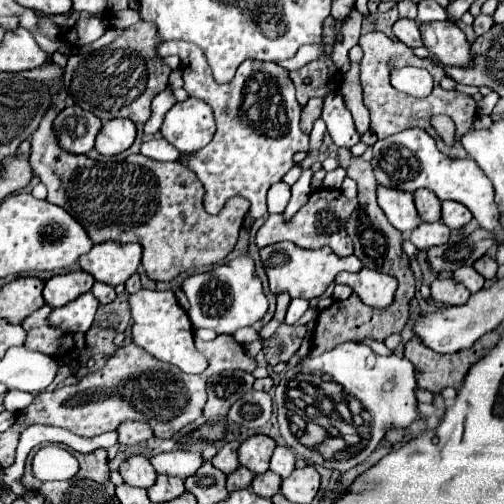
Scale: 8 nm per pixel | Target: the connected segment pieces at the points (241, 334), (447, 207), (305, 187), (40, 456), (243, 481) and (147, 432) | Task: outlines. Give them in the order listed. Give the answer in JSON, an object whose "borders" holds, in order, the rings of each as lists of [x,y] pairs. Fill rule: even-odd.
{"borders":[[[[253,327],[240,328],[234,334],[232,334],[232,336],[235,338],[235,340],[237,340],[237,342],[243,345],[253,341],[264,342]]],[[[445,200],[443,202],[443,222],[455,230],[455,228],[463,228],[469,220],[473,218],[473,214],[459,202],[453,202],[453,200]]],[[[304,169],[299,180],[291,186],[291,200],[283,212],[285,220],[290,220],[291,217],[306,204],[312,193],[312,176],[313,172],[311,169]]],[[[58,446],[41,448],[33,458],[33,476],[37,480],[69,480],[77,474],[77,459]]],[[[239,466],[235,472],[231,472],[227,476],[227,490],[229,492],[235,492],[235,490],[243,490],[243,488],[249,488],[251,482],[253,482],[253,472],[247,470],[245,466]]],[[[125,422],[119,430],[119,444],[123,446],[137,446],[153,438],[153,430],[145,422]]]]}

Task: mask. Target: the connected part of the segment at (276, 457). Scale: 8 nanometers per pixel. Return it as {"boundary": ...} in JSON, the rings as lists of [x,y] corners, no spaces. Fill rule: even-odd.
{"boundary":[[[277,446],[273,452],[273,458],[271,458],[271,470],[277,472],[281,478],[287,478],[295,470],[295,462],[297,462],[297,458],[291,448]]]}

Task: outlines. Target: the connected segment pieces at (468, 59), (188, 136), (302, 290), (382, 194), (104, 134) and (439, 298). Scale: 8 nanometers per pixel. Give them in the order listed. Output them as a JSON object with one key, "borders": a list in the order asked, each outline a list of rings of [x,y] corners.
{"borders":[[[[451,20],[419,24],[423,46],[445,66],[469,68],[475,60],[465,32]]],[[[195,98],[177,102],[163,120],[161,134],[181,152],[197,152],[209,144],[215,132],[213,110]]],[[[277,242],[271,246],[261,248],[261,262],[263,268],[267,272],[269,278],[269,290],[271,294],[283,294],[289,292],[291,298],[305,298],[305,300],[313,300],[317,296],[321,296],[325,292],[325,288],[335,280],[335,276],[343,270],[349,272],[357,272],[363,268],[361,260],[351,254],[345,258],[339,258],[331,248],[319,248],[319,250],[303,250],[299,246],[295,246],[293,242]]],[[[379,186],[377,188],[377,202],[379,202],[381,210],[385,212],[385,216],[389,218],[389,222],[399,232],[411,234],[421,224],[421,218],[419,218],[417,208],[415,208],[413,194]]],[[[115,118],[103,124],[97,134],[95,150],[105,156],[115,156],[125,152],[135,140],[135,124],[129,118]]],[[[435,280],[431,284],[431,296],[435,302],[441,302],[445,306],[459,306],[469,300],[471,292],[453,280]]]]}

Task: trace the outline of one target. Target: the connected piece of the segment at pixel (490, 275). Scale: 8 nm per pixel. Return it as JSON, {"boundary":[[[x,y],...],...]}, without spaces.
{"boundary":[[[487,254],[481,256],[481,260],[477,260],[477,262],[473,264],[473,268],[475,268],[483,278],[487,278],[487,280],[493,280],[495,274],[497,274],[497,262],[495,262],[493,258],[489,258]]]}

